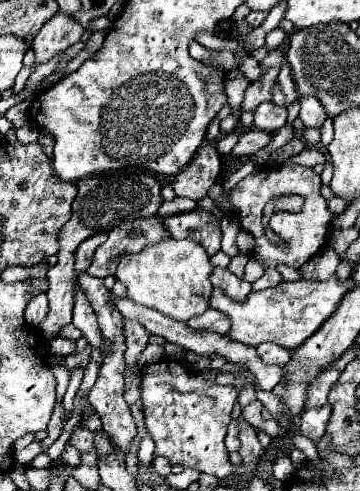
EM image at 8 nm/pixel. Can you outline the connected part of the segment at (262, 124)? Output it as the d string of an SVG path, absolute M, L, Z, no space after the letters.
M264 102L254 113L254 125L260 131L274 133L287 123L286 108L275 105L273 102Z

